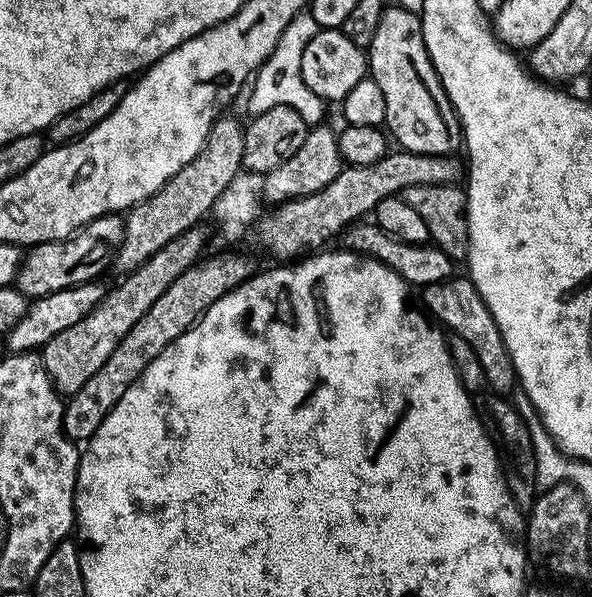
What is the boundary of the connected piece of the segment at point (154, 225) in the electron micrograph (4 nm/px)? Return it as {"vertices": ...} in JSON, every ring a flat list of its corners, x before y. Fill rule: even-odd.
{"vertices":[[228,114,212,124,204,148,190,163,182,166,161,192,155,192,142,203,129,208,124,222,124,241,114,261,115,271,127,274,143,266,166,242,178,238,186,230,197,227,204,215,211,213,222,190,242,171,244,159,244,124,231,120]]}

